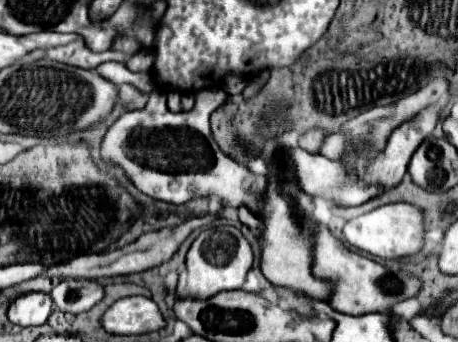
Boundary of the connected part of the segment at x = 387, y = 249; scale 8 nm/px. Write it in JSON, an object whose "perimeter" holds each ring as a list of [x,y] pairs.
{"perimeter":[[[399,202],[399,204],[385,204],[379,206],[373,212],[367,212],[355,220],[349,220],[343,228],[343,234],[347,238],[347,242],[351,246],[355,246],[357,250],[369,252],[373,256],[379,256],[383,260],[395,260],[395,258],[403,258],[403,256],[413,256],[417,252],[421,252],[423,248],[423,210],[407,204],[407,202]]]}

